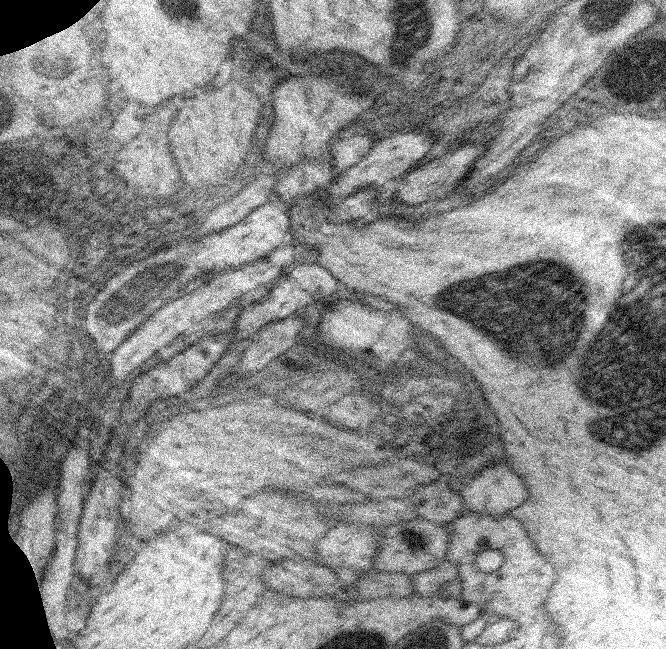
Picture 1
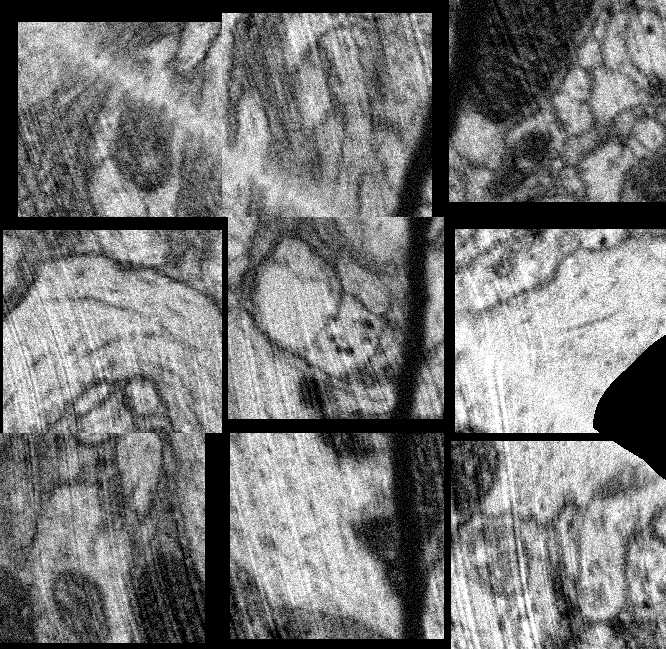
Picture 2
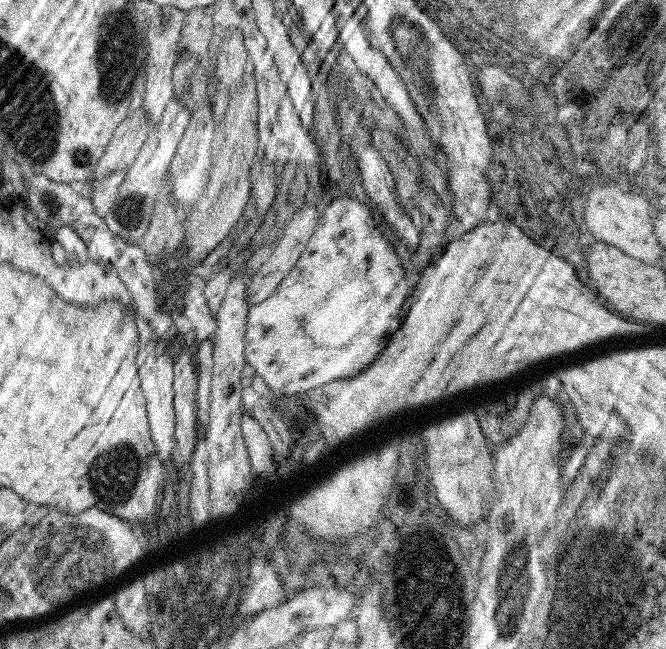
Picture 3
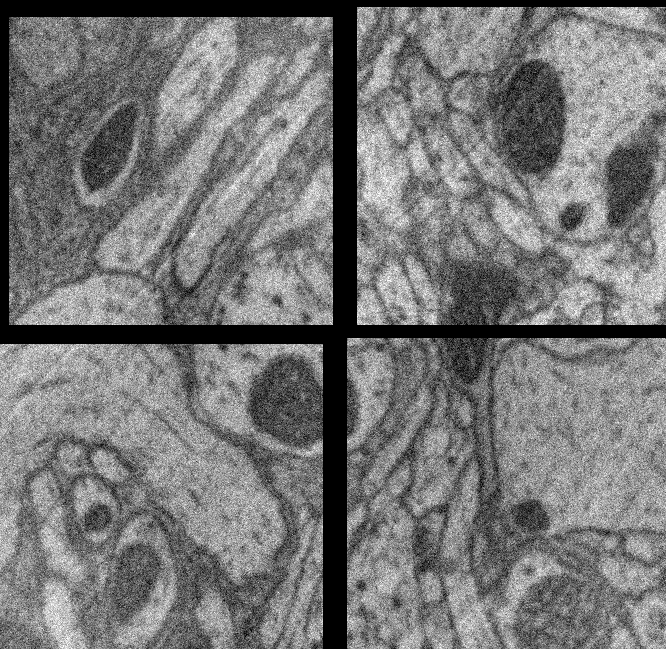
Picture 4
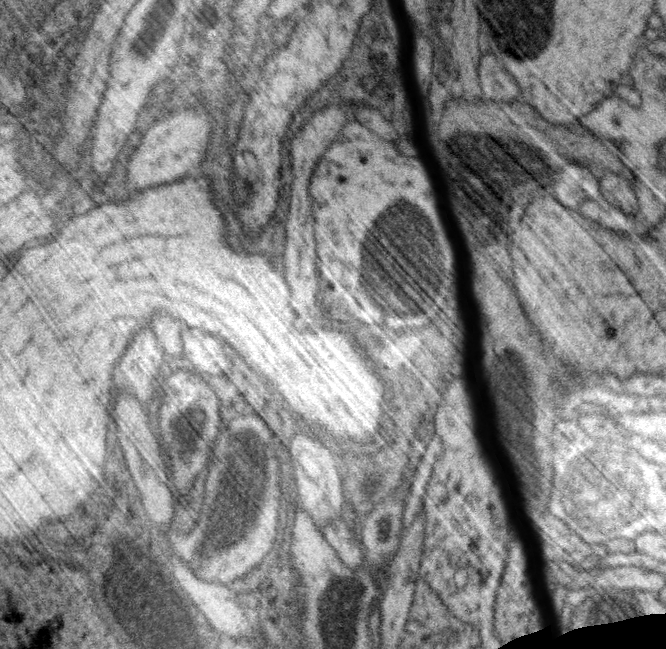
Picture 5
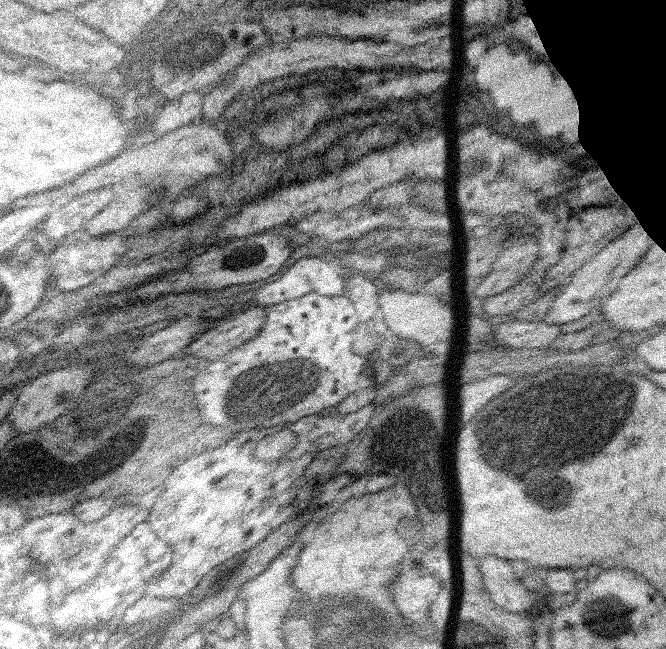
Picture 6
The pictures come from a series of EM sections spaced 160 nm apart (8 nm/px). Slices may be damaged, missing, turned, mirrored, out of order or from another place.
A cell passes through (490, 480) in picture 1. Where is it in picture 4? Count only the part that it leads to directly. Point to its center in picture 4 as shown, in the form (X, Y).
(474, 631)

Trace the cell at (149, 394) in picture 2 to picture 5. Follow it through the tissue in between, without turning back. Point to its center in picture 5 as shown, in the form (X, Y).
(208, 353)

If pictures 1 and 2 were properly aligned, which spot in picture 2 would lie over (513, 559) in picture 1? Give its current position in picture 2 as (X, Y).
(514, 282)

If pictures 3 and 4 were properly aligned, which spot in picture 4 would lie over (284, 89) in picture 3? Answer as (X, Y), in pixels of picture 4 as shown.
(325, 164)

